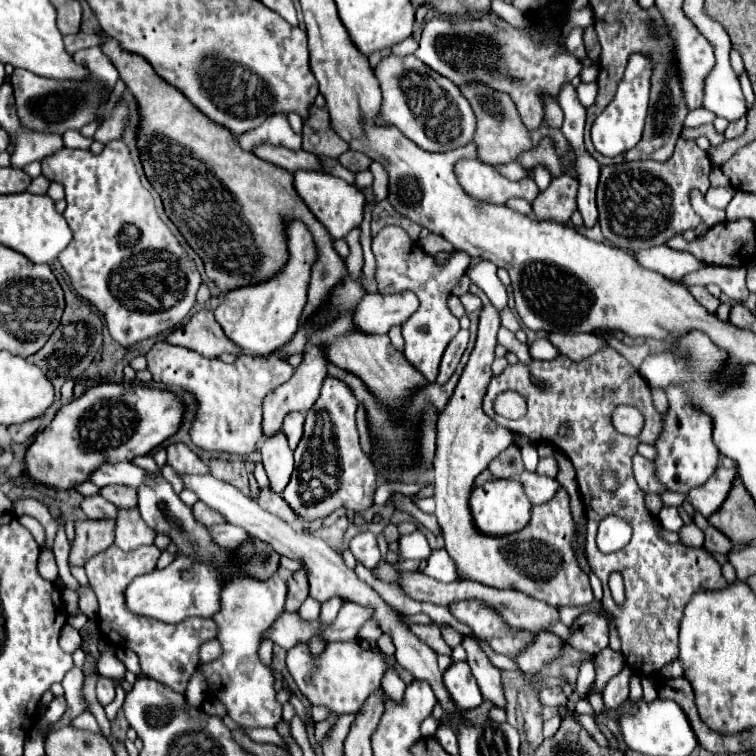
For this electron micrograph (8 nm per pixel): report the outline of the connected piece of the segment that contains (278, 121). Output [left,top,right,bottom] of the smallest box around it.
[238,114,302,152]

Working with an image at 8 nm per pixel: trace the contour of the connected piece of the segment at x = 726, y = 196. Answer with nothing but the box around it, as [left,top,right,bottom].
[706,186,734,208]

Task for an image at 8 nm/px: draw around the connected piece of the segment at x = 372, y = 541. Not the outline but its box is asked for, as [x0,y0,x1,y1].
[350,530,380,570]

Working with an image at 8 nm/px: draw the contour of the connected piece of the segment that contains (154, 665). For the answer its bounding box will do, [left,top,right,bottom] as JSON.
[84,544,216,694]

